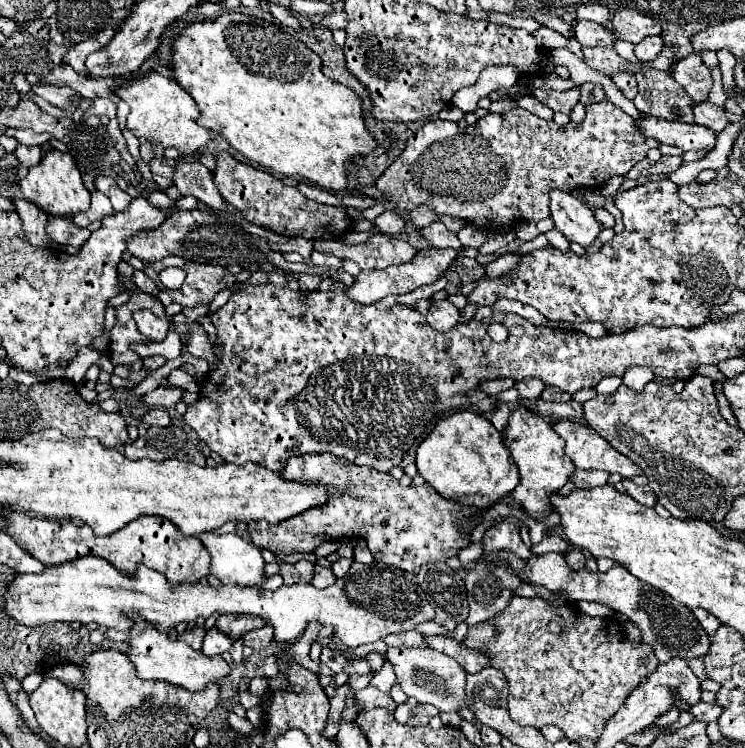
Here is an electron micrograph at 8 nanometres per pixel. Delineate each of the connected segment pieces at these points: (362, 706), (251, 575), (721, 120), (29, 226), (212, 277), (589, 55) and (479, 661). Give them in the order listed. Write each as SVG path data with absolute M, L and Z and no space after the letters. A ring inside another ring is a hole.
M365 687L365 689L357 691L355 701L357 701L355 703L357 711L369 711L369 709L375 709L375 707L385 707L389 711L395 711L395 707L397 707L397 703L389 695L383 695L375 687Z
M201 533L211 555L211 573L225 585L263 585L267 581L261 549L239 535ZM245 543L245 545L243 545Z
M705 101L705 105L695 105L693 109L695 113L695 123L697 125L707 125L711 129L715 129L717 133L723 131L727 127L727 119L725 119L725 109L711 105L709 101Z
M13 199L15 211L23 221L23 231L25 231L25 239L29 245L37 245L37 247L49 247L51 241L47 239L45 233L45 225L49 221L49 215L45 215L45 211L41 211L37 205L33 205L31 201L25 199Z
M167 257L165 261L159 261L159 263L153 263L153 265L147 263L143 271L147 273L147 277L151 281L157 283L157 287L161 291L167 291L173 297L173 301L181 303L183 307L197 307L197 305L211 303L213 297L221 289L229 289L237 281L235 275L229 273L225 267L201 265L201 263L195 263L195 261L185 261L183 257ZM167 265L181 267L187 273L185 283L179 289L165 289L163 283L159 281L159 273Z
M583 47L583 55L585 55L585 61L591 69L595 71L601 71L605 75L613 75L621 69L627 69L627 71L635 71L615 49L601 49L601 47Z
M427 637L429 647L453 657L467 673L479 673L485 667L491 667L489 653L481 653L477 649L469 649L463 643L455 641L453 637Z

